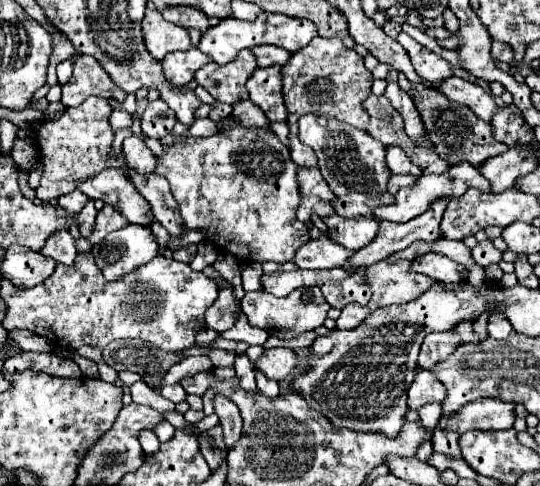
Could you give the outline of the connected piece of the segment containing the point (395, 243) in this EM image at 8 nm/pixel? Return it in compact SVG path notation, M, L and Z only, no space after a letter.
M439 197L435 199L429 209L407 221L407 223L391 223L391 221L381 221L379 223L379 235L375 237L375 241L371 241L367 247L359 249L359 253L355 253L345 267L355 265L371 265L377 263L385 257L389 257L391 253L397 253L405 247L409 247L415 241L437 241L439 235L439 223L445 211L445 203L447 197Z

